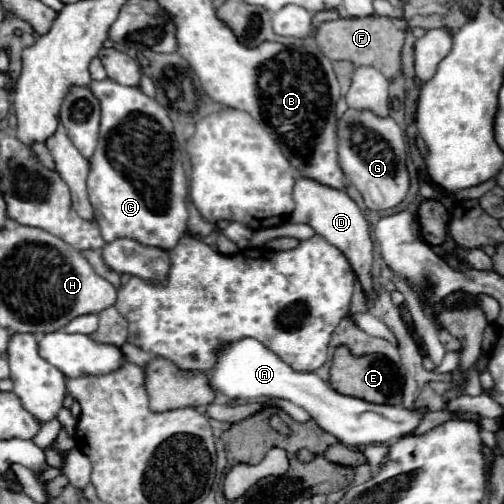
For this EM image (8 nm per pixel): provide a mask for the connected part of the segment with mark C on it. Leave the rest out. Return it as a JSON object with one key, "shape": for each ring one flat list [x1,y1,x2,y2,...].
{"shape":[[109,78,93,80,89,90,97,94,101,102,101,130,99,142,91,162,91,174,87,180,89,200,95,210,95,222,99,224,105,242,117,238,131,238,145,246,157,246,173,250,187,228,187,178,181,164,181,150,173,134,173,122,165,106,145,96,139,88,121,86]]}

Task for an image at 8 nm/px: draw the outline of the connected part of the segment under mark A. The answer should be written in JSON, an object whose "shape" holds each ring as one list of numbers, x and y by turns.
{"shape":[[243,338,225,346,219,352,217,364,207,372,209,382,215,390,227,394,229,398,283,398,293,404,305,408,311,418,329,434,333,434,345,446,363,446,373,442,395,442,407,434,411,434,421,418,429,412,423,408,405,408,391,404,371,404,361,398,337,394,325,380,321,380,315,372,295,372,291,370,277,354,267,350,255,338]]}

